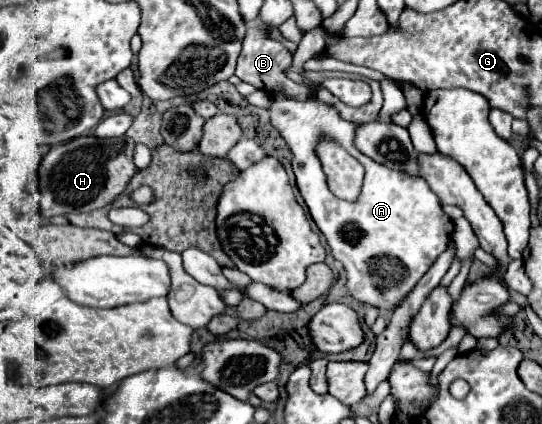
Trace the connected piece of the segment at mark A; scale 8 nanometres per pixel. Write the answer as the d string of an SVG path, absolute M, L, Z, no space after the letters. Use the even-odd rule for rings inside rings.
M279 94L279 96L275 96L275 100L269 108L269 114L271 114L271 124L281 132L281 136L285 138L285 142L289 144L289 148L293 152L293 172L297 176L297 188L299 188L299 192L301 192L301 196L303 196L303 200L309 208L309 214L315 220L315 224L319 226L319 230L325 234L333 256L347 270L347 290L349 290L349 294L363 304L377 306L381 312L395 310L399 306L399 302L419 282L421 274L425 274L425 270L429 270L429 266L437 260L437 256L447 250L447 244L451 240L453 220L447 214L443 214L437 194L427 186L427 182L423 178L415 178L415 176L409 176L409 174L403 174L403 172L399 174L391 168L385 168L383 164L377 164L375 160L371 160L363 152L359 152L355 148L355 142L353 142L357 124L343 120L333 108L329 108L325 104L319 104L319 102L313 102L313 100L297 102L297 100L289 100L287 96ZM319 136L333 138L353 158L357 158L363 164L365 182L363 182L363 190L361 190L361 196L359 196L357 202L349 204L345 200L335 198L329 192L327 182L325 182L325 172L321 168L319 158L315 156L315 144L317 144Z

